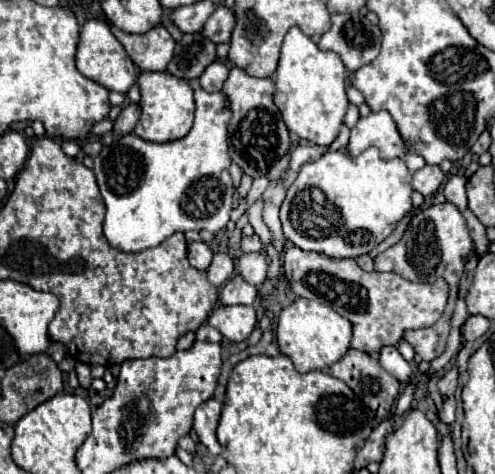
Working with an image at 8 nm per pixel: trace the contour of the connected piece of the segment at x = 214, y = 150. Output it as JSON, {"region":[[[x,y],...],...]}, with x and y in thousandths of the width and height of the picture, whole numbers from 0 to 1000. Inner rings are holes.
{"region":[[[400,186],[392,190],[392,211],[396,211],[392,266],[368,295],[311,304],[279,291],[275,283],[255,283],[234,291],[222,308],[210,308],[206,321],[190,333],[186,359],[194,367],[194,384],[214,430],[210,498],[226,523],[242,532],[283,532],[319,519],[356,489],[424,485],[436,494],[440,485],[457,481],[465,464],[469,409],[473,409],[473,388],[461,367],[465,333],[457,300],[465,241],[453,228],[457,207],[448,194],[424,198]]]}

